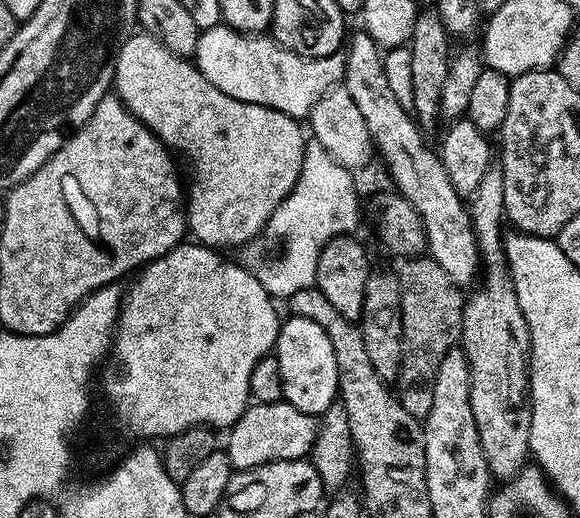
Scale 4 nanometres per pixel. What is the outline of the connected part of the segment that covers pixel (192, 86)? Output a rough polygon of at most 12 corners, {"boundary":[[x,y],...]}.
{"boundary":[[152,35],[113,92],[194,164],[193,240],[270,224],[302,170],[297,120],[224,95]]}

